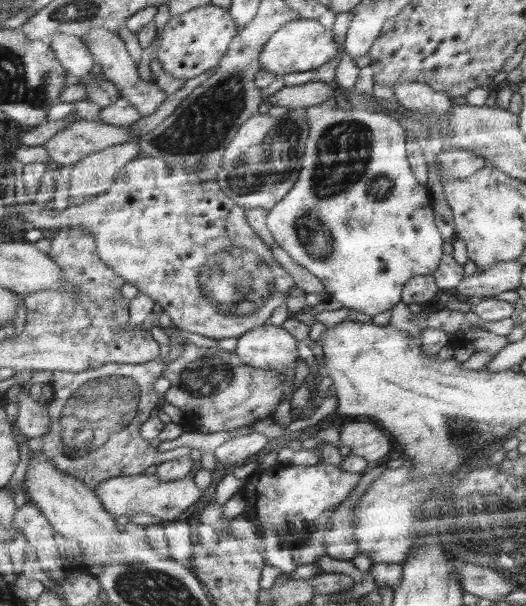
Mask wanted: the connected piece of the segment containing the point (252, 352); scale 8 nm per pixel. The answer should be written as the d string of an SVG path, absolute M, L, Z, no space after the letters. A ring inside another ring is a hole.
M275 325L260 326L251 329L249 333L242 334L237 338L236 349L234 350L242 358L243 363L257 369L275 370L283 375L289 369L295 369L297 362L297 340L285 332L283 327Z

